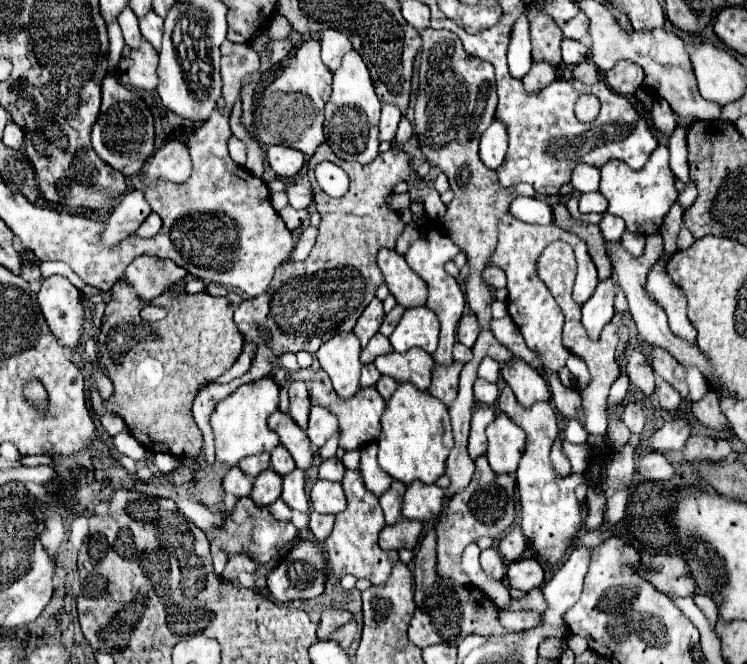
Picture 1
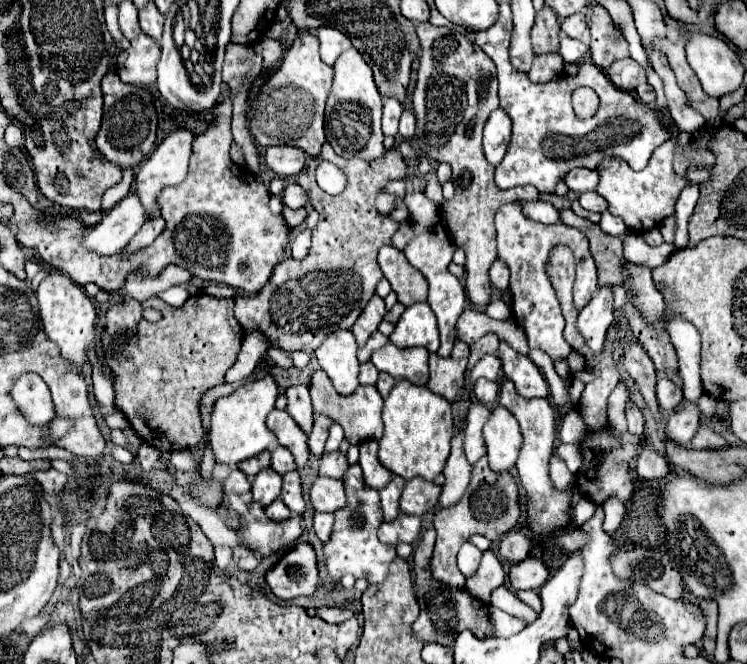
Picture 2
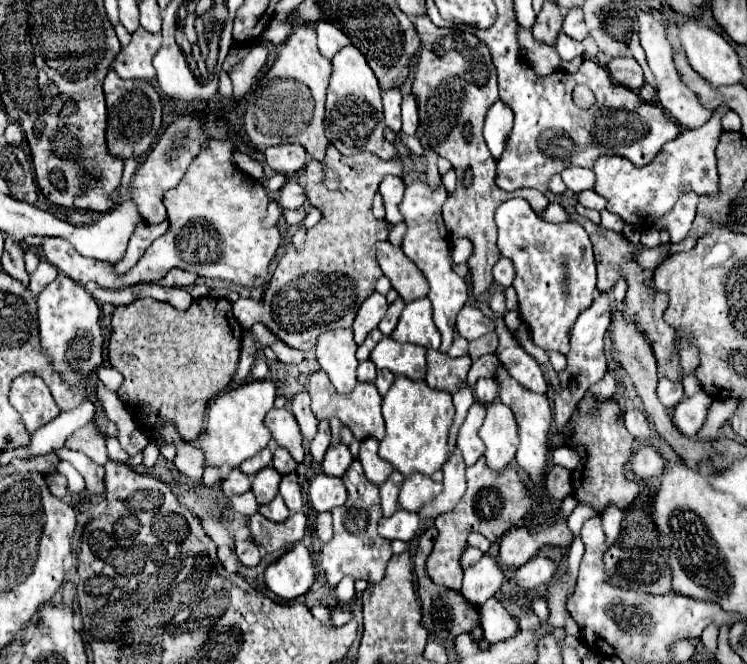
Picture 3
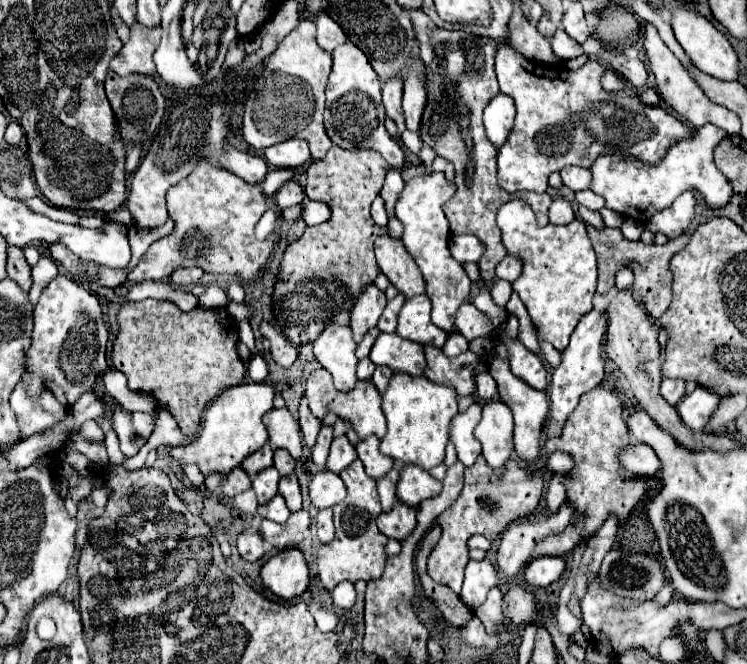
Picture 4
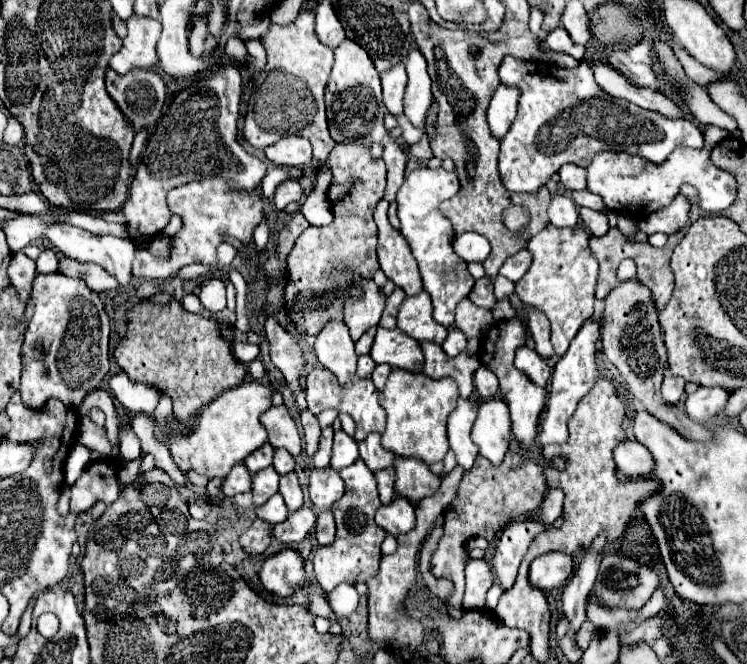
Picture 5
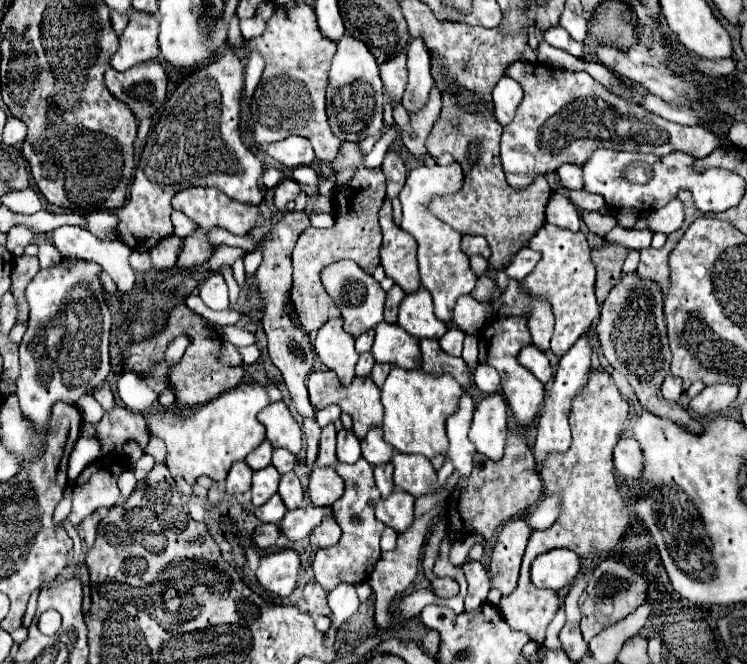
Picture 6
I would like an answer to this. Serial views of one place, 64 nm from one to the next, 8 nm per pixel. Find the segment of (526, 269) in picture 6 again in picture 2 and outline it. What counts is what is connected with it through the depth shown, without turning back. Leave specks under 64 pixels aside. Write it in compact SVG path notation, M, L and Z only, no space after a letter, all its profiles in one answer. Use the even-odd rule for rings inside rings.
M496 260L490 268L490 282L498 288L498 290L506 290L508 288L508 280L510 280L510 272L506 264L500 264L500 260Z

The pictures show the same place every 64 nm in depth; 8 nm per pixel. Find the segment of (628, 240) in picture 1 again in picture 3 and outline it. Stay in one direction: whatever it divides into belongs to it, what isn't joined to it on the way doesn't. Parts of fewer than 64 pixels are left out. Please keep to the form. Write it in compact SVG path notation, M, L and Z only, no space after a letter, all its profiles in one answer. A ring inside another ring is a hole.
M640 244L640 248L644 248L644 252L640 254L640 264L644 266L644 268L652 268L656 262L658 262L658 258L660 258L660 250L658 248L646 248L646 246L642 246Z

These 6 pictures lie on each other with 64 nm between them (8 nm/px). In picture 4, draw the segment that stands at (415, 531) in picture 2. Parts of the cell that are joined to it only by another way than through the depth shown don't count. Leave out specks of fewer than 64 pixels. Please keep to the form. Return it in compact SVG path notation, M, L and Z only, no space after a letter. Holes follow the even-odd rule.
M398 500L390 512L382 512L376 518L376 524L378 530L388 538L402 540L416 528L416 510L406 504L400 504Z

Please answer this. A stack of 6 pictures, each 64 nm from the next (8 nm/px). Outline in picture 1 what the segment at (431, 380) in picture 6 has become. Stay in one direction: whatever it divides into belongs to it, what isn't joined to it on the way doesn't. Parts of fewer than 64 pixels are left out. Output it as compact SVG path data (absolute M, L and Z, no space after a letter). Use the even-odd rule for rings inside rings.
M410 382L398 384L396 392L388 400L386 410L382 414L382 434L378 438L378 446L380 446L380 450L378 450L378 464L394 480L400 480L404 484L410 484L412 480L420 480L424 484L436 482L444 474L446 458L448 458L448 454L450 454L450 450L454 446L448 408L444 404L440 404L440 400L436 400L432 394L428 394L426 390L418 390Z

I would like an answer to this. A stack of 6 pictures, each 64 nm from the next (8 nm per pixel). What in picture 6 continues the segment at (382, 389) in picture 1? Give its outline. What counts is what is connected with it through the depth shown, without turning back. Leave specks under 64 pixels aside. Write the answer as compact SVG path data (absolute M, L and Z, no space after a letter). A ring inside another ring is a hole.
M374 364L370 378L372 378L378 386L382 386L384 380L386 380L386 376L388 376L388 372L390 372L390 364Z

